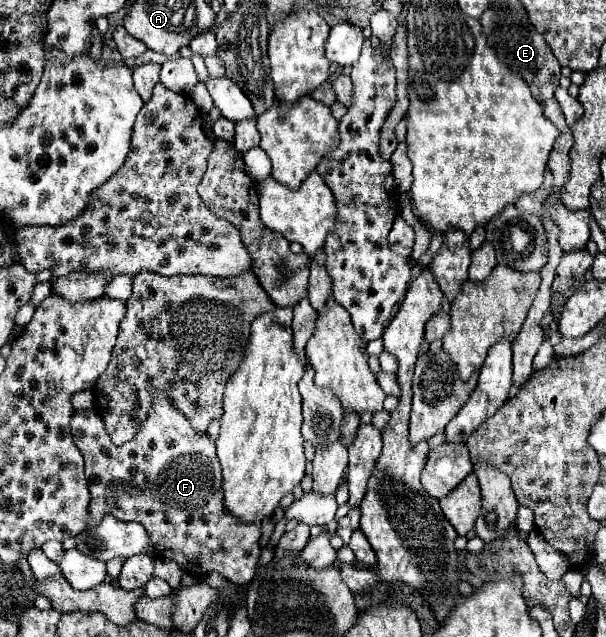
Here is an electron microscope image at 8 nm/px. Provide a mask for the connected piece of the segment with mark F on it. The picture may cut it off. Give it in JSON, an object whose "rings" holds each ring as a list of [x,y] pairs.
{"rings":[[[156,392],[152,412],[136,438],[124,446],[112,444],[95,410],[74,412],[70,426],[74,444],[84,456],[92,494],[90,528],[98,526],[106,514],[124,522],[134,520],[148,530],[158,556],[174,560],[182,570],[198,576],[216,570],[234,584],[252,580],[260,558],[260,524],[238,524],[224,512],[214,442],[208,434],[196,432],[162,392]]]}

